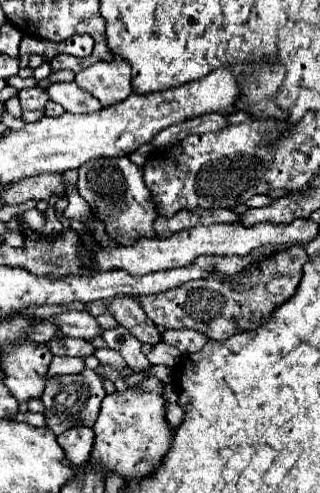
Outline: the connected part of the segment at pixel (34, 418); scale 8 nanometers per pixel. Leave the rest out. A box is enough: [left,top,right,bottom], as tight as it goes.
[17,411,47,427]

